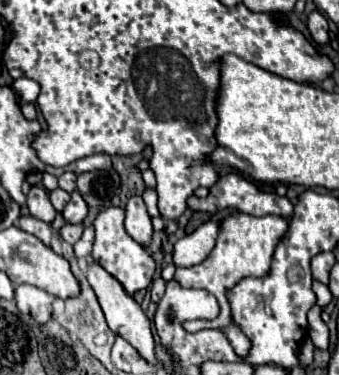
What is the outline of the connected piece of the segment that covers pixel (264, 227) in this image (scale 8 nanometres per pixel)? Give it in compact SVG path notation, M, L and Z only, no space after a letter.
M232 213L226 219L220 221L220 233L216 239L216 247L212 249L212 253L198 265L192 267L180 267L176 269L176 281L182 287L196 287L196 289L206 289L208 293L212 293L218 299L220 305L220 315L212 321L208 319L196 319L196 321L184 321L182 327L188 333L196 333L200 329L224 329L224 333L228 335L228 339L232 341L232 347L238 355L246 355L250 349L250 341L248 337L232 323L230 317L230 303L226 299L226 291L230 287L234 287L242 277L262 277L268 273L270 269L270 261L272 261L272 253L274 247L278 245L278 241L284 237L288 229L288 219L286 217L276 217L276 215L266 215L266 217L254 217L248 213Z

